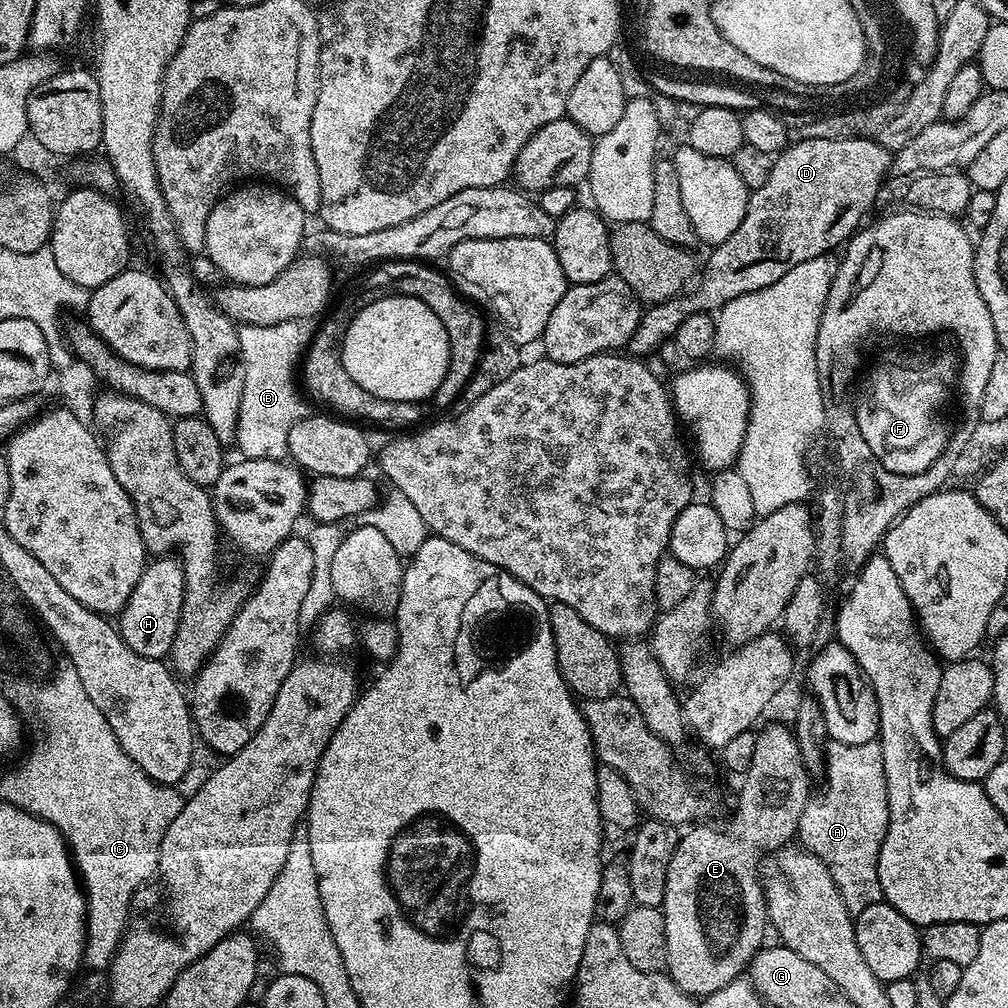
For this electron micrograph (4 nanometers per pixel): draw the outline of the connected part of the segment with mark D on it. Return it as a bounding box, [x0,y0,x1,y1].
[626,136,894,358]

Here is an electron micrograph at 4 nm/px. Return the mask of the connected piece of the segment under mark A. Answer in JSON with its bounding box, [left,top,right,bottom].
[799,740,890,914]

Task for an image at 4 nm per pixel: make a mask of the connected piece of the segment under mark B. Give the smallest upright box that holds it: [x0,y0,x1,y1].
[236,316,319,460]

